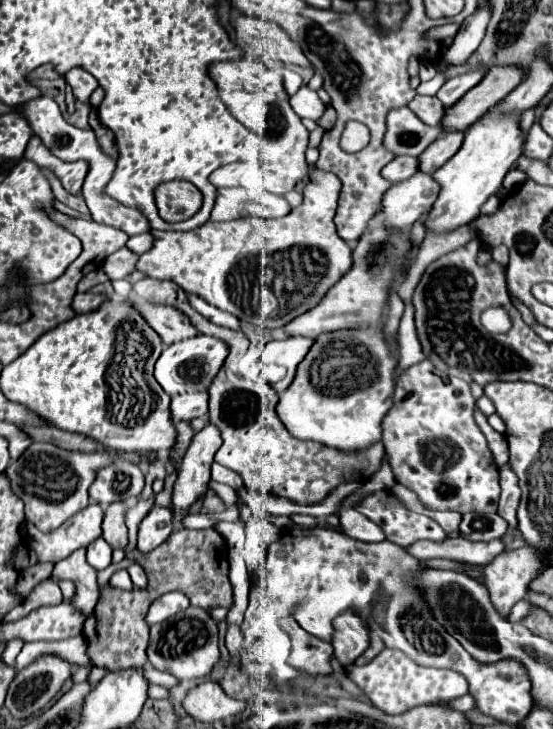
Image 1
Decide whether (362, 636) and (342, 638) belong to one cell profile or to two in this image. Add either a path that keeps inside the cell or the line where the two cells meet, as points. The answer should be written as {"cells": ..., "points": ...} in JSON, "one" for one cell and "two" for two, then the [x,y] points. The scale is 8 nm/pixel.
{"cells":"one","points":[[345,635]]}

